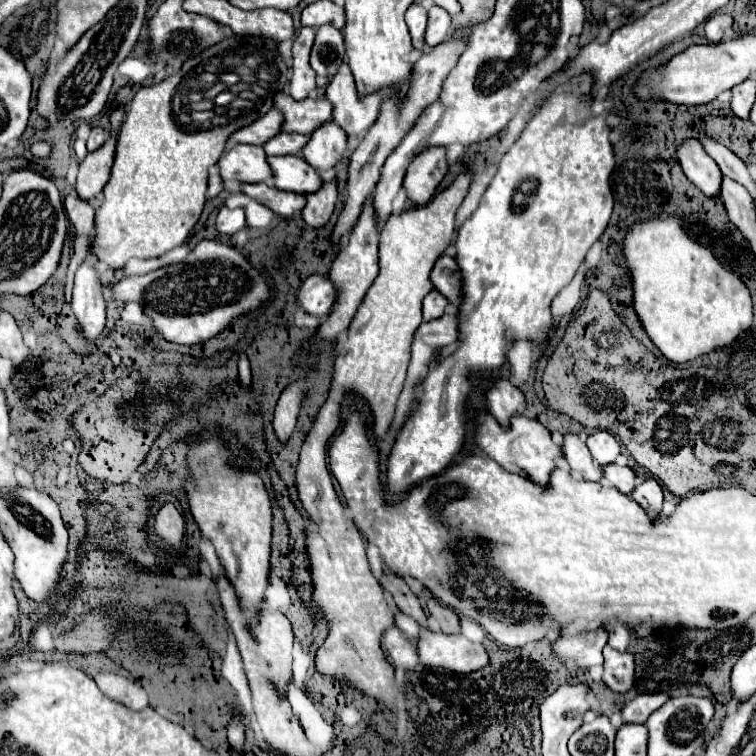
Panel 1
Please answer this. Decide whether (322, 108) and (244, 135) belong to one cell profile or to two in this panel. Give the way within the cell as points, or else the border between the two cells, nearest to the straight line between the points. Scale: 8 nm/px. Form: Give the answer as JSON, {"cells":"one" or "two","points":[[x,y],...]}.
{"cells":"two","points":[[272,108],[278,109],[283,114],[283,124],[281,125],[281,132]]}

